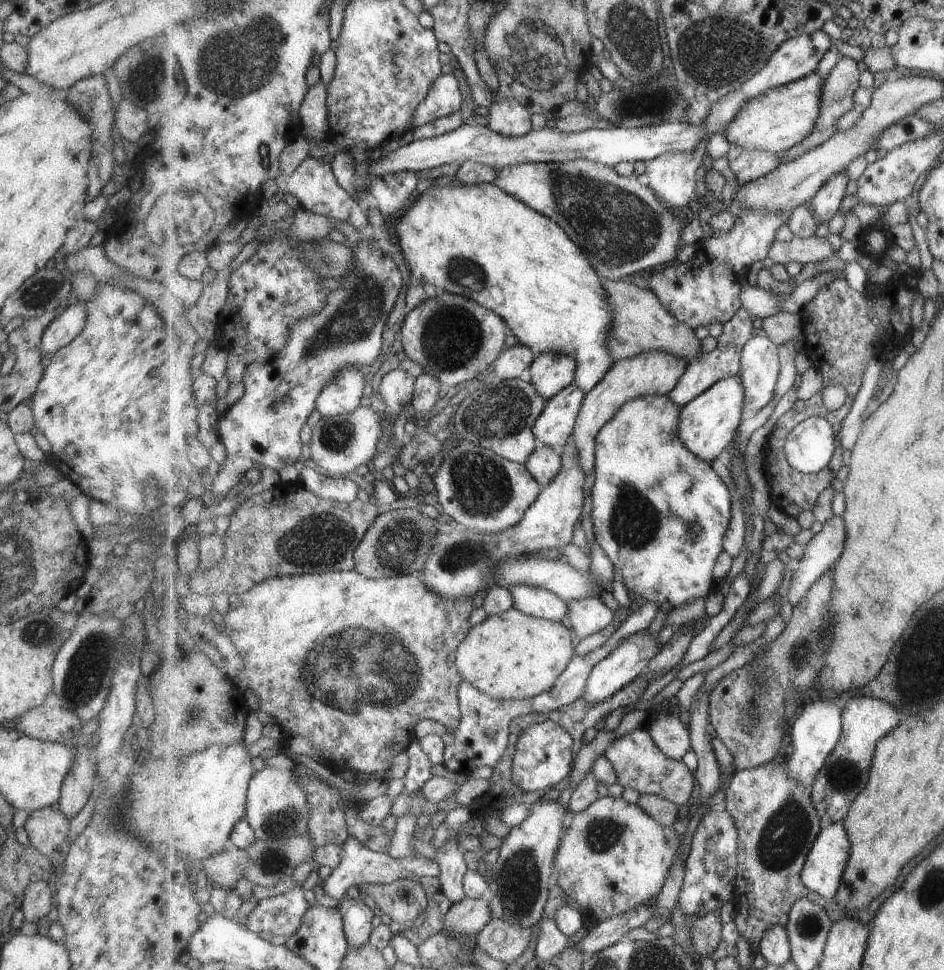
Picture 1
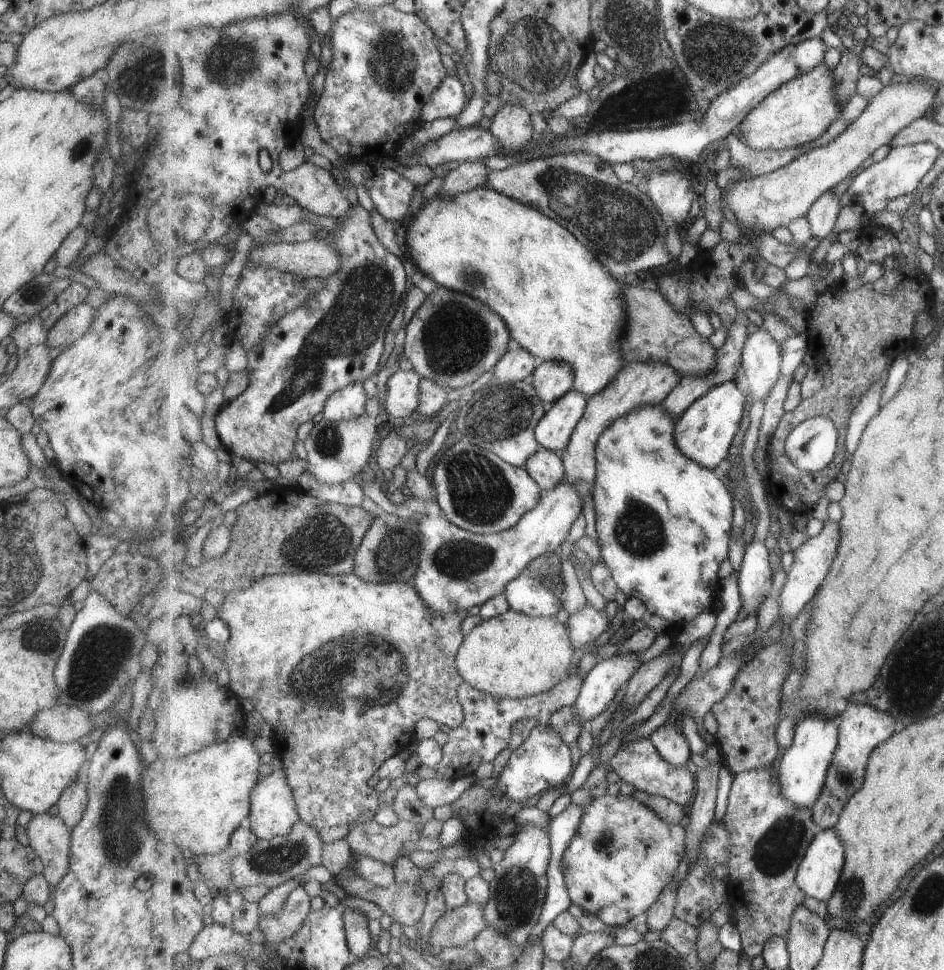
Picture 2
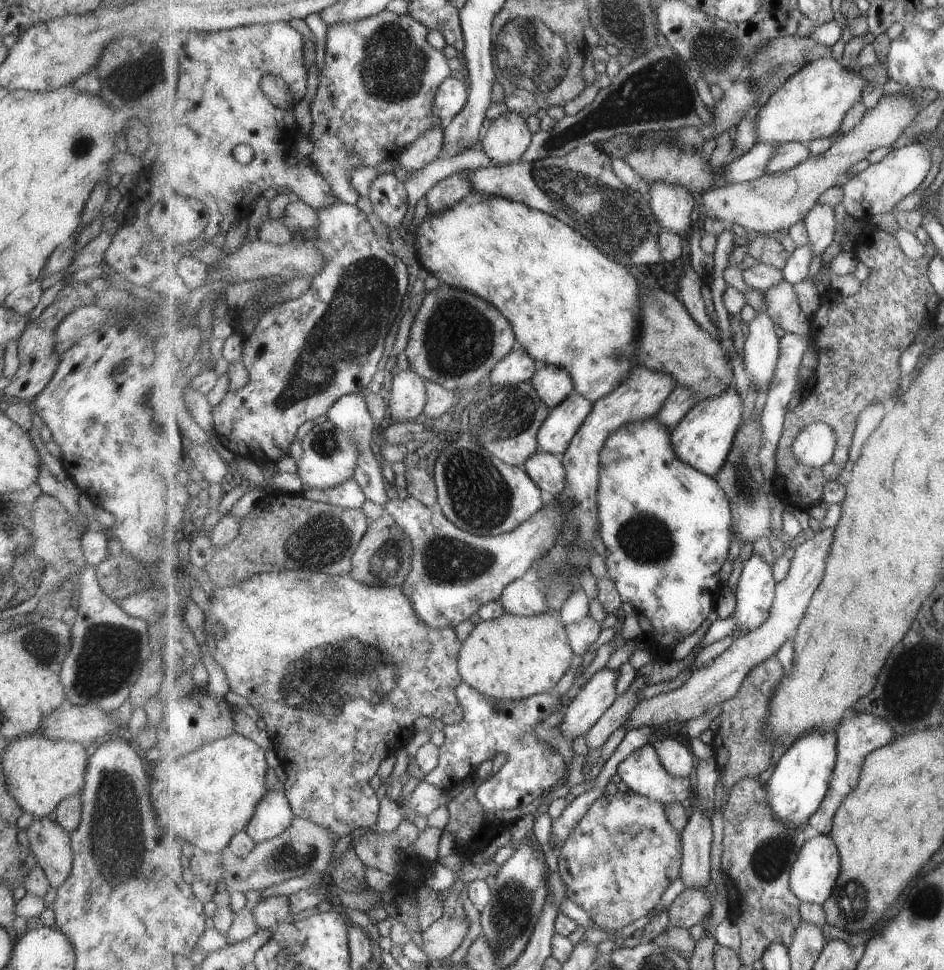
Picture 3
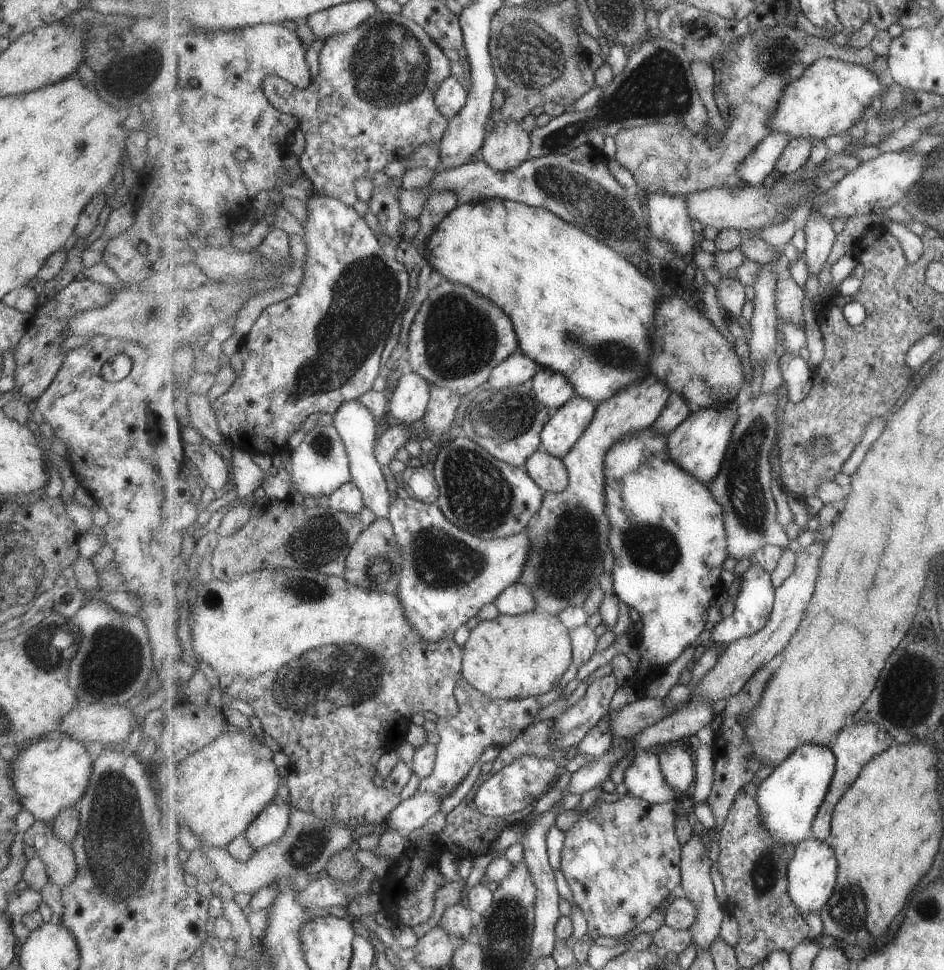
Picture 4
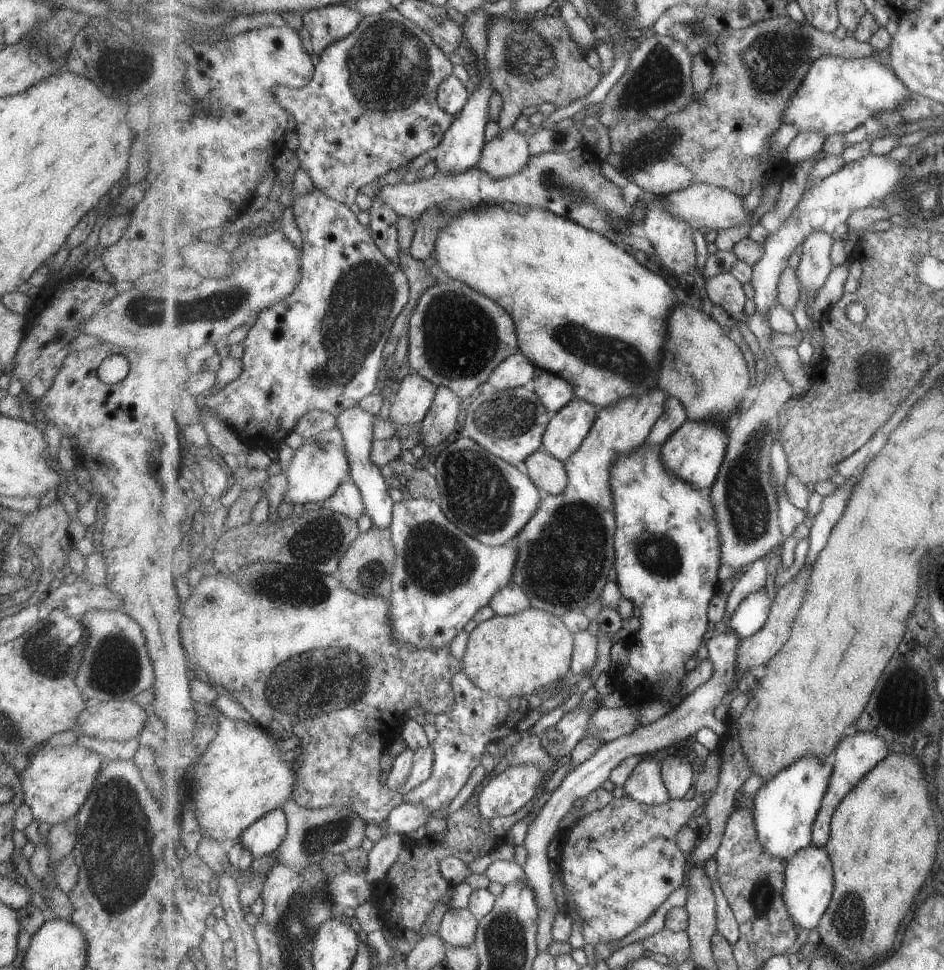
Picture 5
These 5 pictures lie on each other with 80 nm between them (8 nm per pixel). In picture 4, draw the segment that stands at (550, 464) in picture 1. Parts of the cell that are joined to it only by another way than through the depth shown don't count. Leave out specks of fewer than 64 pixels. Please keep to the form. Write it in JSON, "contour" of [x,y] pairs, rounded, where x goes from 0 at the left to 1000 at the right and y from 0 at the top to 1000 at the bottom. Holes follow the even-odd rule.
{"contour":[[[574,463],[559,472],[555,482],[579,509],[596,508],[603,502],[602,482],[597,474]]]}

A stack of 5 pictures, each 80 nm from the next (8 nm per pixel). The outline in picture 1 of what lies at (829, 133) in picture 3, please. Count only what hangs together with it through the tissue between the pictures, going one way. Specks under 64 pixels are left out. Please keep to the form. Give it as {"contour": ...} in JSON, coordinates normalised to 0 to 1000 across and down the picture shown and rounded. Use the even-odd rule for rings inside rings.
{"contour":[[[863,73],[854,80],[815,92],[798,101],[768,134],[769,144],[774,151],[779,148],[818,159],[832,158],[849,148],[857,138],[861,138],[870,120],[870,91],[874,82],[876,79]]]}

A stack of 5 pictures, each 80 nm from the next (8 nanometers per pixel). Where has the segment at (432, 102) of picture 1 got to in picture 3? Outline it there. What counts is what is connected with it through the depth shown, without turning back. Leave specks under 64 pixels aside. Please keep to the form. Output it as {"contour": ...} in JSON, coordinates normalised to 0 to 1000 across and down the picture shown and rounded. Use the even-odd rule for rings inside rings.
{"contour":[[[480,78],[474,80],[463,93],[461,118],[474,125],[480,125],[495,109],[497,97],[495,89],[488,82]]]}

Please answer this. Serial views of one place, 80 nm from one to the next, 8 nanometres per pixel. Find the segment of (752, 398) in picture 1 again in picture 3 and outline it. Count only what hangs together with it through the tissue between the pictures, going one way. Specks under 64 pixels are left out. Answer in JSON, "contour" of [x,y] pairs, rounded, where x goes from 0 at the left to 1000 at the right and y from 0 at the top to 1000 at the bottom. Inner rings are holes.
{"contour":[[[808,310],[811,320],[804,320],[794,332],[793,345],[788,355],[788,379],[801,401],[813,401],[817,396],[823,371],[825,371],[825,352],[823,334],[815,325],[815,315]]]}

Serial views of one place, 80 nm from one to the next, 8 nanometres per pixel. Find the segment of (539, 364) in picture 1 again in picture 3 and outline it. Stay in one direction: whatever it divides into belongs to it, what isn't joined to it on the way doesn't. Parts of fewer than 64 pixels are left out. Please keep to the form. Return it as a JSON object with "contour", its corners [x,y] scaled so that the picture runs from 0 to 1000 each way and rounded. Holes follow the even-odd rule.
{"contour":[[[578,375],[565,388],[564,396],[573,412],[584,422],[590,421],[609,403],[607,389],[599,379]]]}

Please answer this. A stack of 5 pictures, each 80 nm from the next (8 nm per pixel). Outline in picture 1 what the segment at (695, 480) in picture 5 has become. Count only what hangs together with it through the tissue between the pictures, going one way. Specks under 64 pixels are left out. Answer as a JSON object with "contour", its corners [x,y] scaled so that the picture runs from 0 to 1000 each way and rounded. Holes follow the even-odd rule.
{"contour":[[[783,387],[766,390],[749,404],[738,408],[722,421],[720,430],[720,452],[724,458],[743,474],[753,477],[762,468],[774,459],[779,445],[787,437],[788,418],[790,414],[790,402],[786,390]]]}

